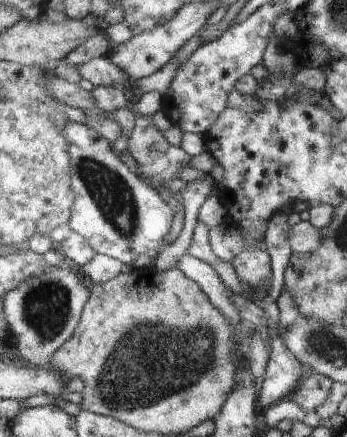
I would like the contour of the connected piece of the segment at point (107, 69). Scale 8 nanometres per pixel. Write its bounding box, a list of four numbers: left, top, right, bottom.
[78,56,132,87]

